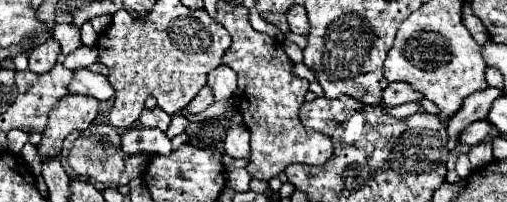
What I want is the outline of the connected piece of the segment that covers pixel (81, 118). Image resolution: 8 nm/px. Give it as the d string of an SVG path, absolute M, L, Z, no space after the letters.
M69 93L67 99L61 99L49 115L47 129L43 131L43 139L37 145L41 159L55 159L59 157L63 139L71 131L87 129L93 119L97 117L99 101L91 99L89 95L73 95Z

